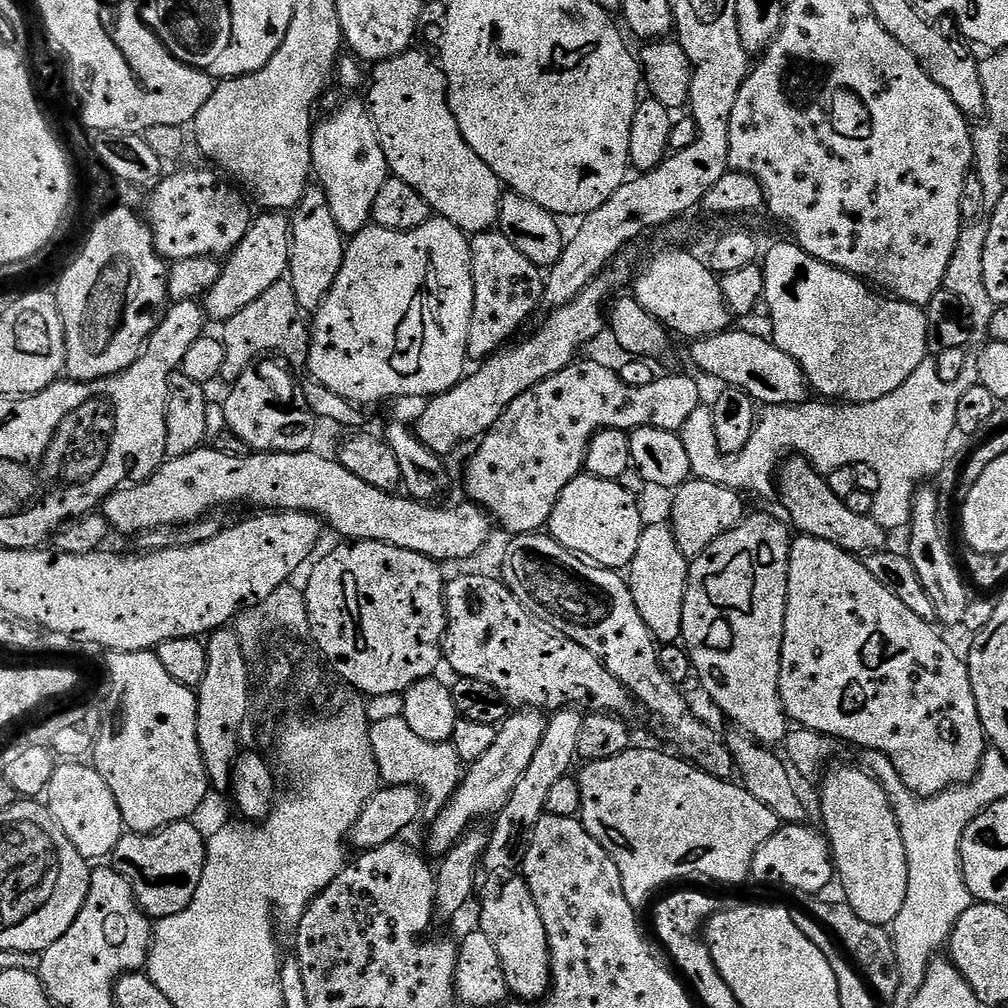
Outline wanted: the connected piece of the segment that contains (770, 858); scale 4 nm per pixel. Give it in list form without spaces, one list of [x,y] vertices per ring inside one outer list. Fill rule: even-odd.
[[[807,823],[784,824],[773,836],[761,839],[752,863],[753,881],[773,884],[774,887],[793,888],[796,892],[820,892],[834,880],[832,849],[819,831]]]

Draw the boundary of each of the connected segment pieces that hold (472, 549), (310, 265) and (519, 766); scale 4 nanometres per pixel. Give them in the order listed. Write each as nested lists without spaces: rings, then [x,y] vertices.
[[[205,446],[203,448],[196,448],[190,454],[182,454],[181,456],[174,456],[165,459],[160,467],[156,469],[153,476],[148,477],[146,480],[139,482],[129,483],[127,486],[121,486],[105,498],[102,511],[104,517],[108,519],[109,529],[120,532],[125,532],[126,535],[135,537],[137,534],[145,532],[153,532],[155,528],[175,528],[182,524],[189,524],[195,520],[200,520],[202,517],[215,513],[217,510],[224,510],[227,504],[253,504],[253,509],[256,510],[275,510],[277,512],[309,512],[311,516],[320,517],[321,521],[326,522],[333,528],[334,531],[348,542],[355,542],[358,540],[373,540],[374,542],[382,542],[390,546],[398,546],[402,550],[414,550],[414,554],[422,554],[426,558],[435,560],[437,562],[445,562],[444,560],[464,560],[467,556],[472,556],[484,543],[488,540],[488,535],[491,534],[492,528],[494,529],[493,521],[490,519],[487,512],[483,508],[476,507],[471,502],[463,502],[457,508],[436,508],[435,503],[425,502],[423,500],[414,500],[407,494],[399,494],[395,491],[383,492],[378,486],[370,486],[370,482],[362,482],[362,478],[357,478],[355,474],[350,474],[350,470],[346,470],[346,466],[340,464],[339,459],[328,456],[323,456],[322,453],[316,452],[317,450],[309,450],[306,452],[254,452],[248,450],[244,456],[235,456],[234,454],[220,453],[213,446]]]
[[[309,186],[290,212],[292,230],[292,253],[288,256],[287,275],[294,286],[294,294],[298,298],[298,306],[305,313],[315,313],[316,307],[324,301],[334,278],[344,261],[346,237],[341,232],[338,222],[334,222],[334,214],[330,214],[330,202],[326,202],[326,194],[319,186]]]
[[[516,710],[511,713],[496,729],[496,737],[490,745],[490,751],[482,754],[463,773],[463,779],[456,792],[443,809],[435,813],[432,829],[428,832],[428,848],[443,858],[450,849],[463,838],[464,833],[473,827],[475,820],[494,818],[506,806],[514,786],[526,774],[526,766],[534,759],[534,753],[542,743],[542,734],[546,734],[548,716],[540,710]]]

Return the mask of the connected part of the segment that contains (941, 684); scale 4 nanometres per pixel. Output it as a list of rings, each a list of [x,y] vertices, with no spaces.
[[[803,534],[791,541],[792,549],[788,555],[788,597],[786,598],[786,618],[784,619],[784,637],[782,637],[782,654],[780,655],[780,701],[789,721],[811,732],[821,732],[833,741],[845,740],[848,744],[857,744],[860,750],[886,754],[890,762],[894,762],[894,770],[906,782],[906,786],[916,796],[937,796],[948,788],[957,788],[960,784],[969,784],[976,777],[980,764],[984,761],[986,737],[982,718],[978,718],[978,702],[974,698],[974,690],[970,686],[968,665],[960,656],[932,629],[927,620],[918,618],[898,602],[898,598],[870,570],[866,570],[863,559],[859,555],[834,546],[834,542],[826,542],[822,538],[814,538]]]

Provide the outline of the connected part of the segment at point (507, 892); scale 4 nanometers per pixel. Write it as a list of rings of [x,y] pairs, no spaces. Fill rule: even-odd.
[[[512,874],[500,878],[484,892],[480,900],[480,924],[478,930],[490,938],[494,951],[498,954],[498,962],[502,962],[502,974],[506,974],[506,986],[513,997],[520,1000],[539,1002],[548,995],[552,986],[552,955],[546,938],[546,926],[542,923],[542,914],[538,914],[538,906],[534,906],[534,898],[530,894],[530,886],[523,875]]]

